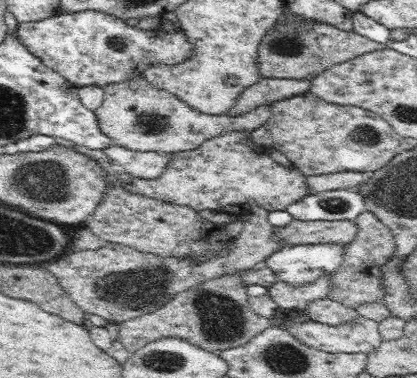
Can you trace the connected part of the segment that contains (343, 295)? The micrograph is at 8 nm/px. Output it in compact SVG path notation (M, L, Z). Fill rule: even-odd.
M364 211L354 221L357 224L358 230L355 239L346 245L342 266L331 273L329 299L356 309L360 304L364 304L364 302L381 302L383 290L379 288L380 280L382 280L380 268L390 260L391 254L394 253L394 236L390 234L389 227L382 224L382 221L378 220L378 217L373 212Z

